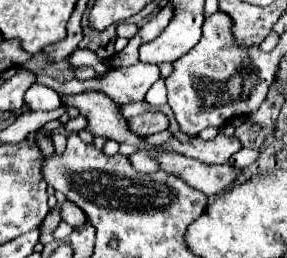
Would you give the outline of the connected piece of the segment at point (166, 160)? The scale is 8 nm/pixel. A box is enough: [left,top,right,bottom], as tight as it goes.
[156,152,240,196]

